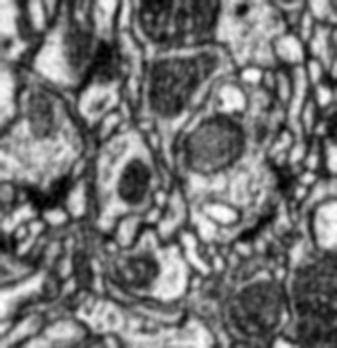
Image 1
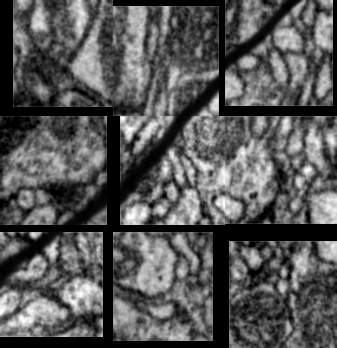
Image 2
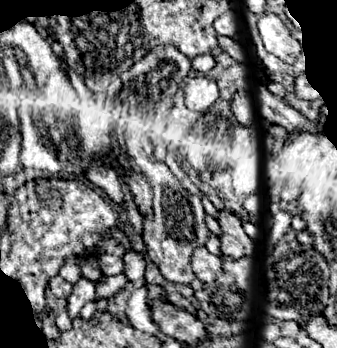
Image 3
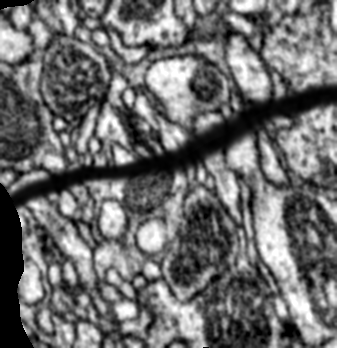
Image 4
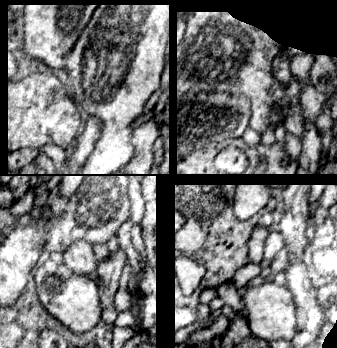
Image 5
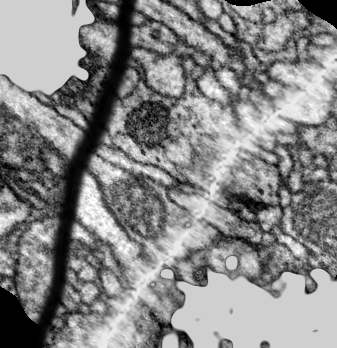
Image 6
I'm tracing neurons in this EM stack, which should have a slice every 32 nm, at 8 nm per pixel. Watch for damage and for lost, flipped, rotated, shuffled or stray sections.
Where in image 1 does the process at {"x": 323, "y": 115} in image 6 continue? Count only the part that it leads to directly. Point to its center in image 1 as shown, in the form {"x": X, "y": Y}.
{"x": 336, "y": 228}

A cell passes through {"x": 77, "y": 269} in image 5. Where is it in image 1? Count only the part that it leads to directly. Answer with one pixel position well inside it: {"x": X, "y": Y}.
{"x": 126, "y": 233}

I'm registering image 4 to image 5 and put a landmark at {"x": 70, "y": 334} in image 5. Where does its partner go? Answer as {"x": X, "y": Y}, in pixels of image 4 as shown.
{"x": 160, "y": 51}

